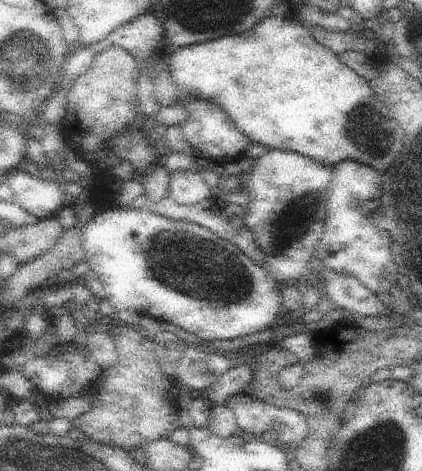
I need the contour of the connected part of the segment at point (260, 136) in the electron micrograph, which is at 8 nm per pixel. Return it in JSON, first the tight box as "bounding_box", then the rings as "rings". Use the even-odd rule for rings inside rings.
{"bounding_box":[163,16,404,174],"rings":[[[268,16],[243,33],[183,46],[163,58],[178,88],[218,105],[252,142],[294,151],[326,166],[336,167],[343,160],[355,160],[377,168],[382,174],[402,150],[404,131],[392,118],[391,110],[371,90],[369,82],[346,66],[333,50],[319,43],[297,18]]]}

